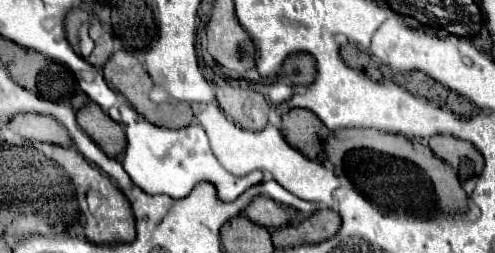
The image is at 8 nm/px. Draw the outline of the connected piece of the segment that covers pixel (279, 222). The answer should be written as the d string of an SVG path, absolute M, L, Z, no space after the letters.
M256 196L244 212L252 222L258 222L258 226L266 226L266 228L284 226L284 212L280 204L266 196Z

